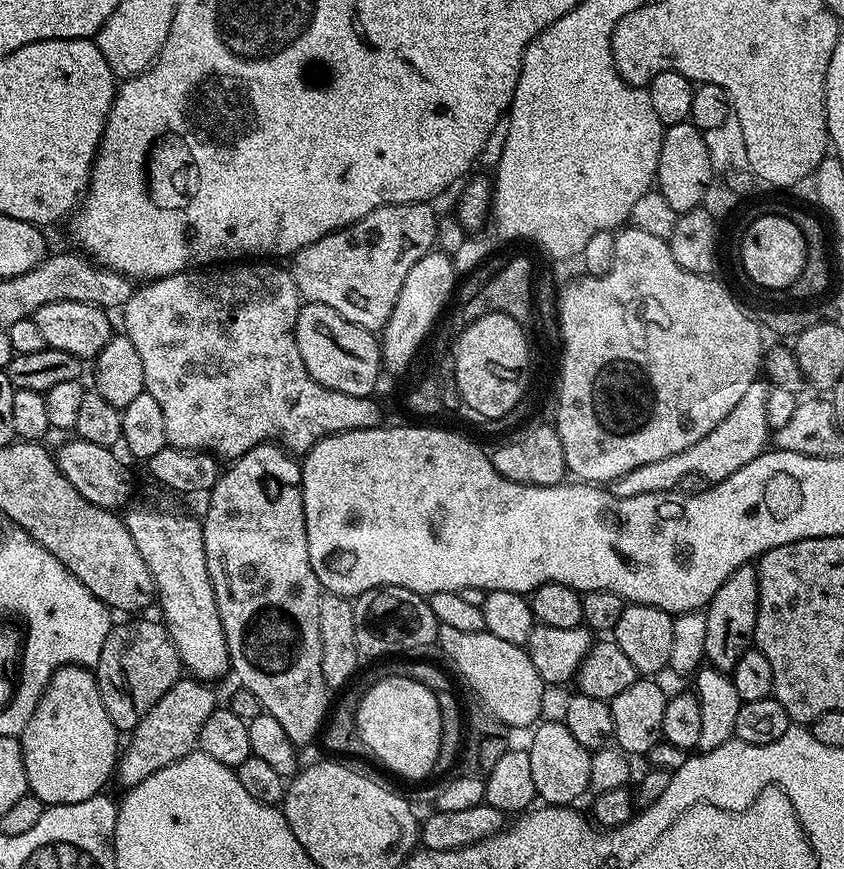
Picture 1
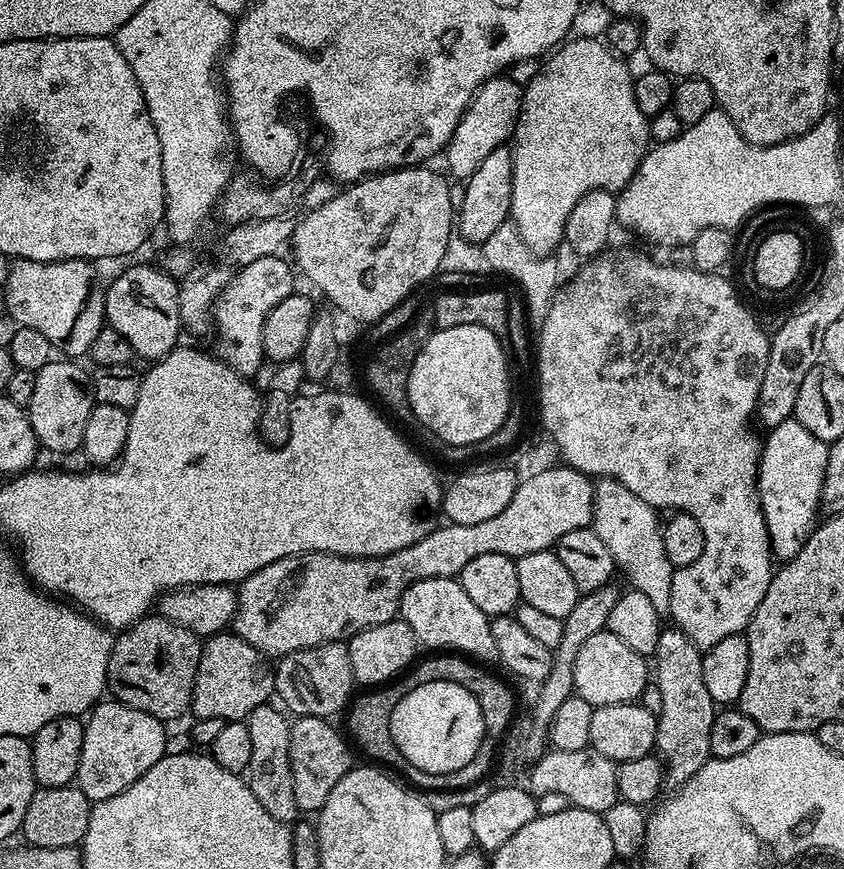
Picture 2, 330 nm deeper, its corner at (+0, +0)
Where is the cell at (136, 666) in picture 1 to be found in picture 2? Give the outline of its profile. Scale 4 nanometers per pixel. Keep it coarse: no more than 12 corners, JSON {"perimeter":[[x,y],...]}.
{"perimeter":[[149,614],[112,641],[111,699],[189,711],[201,637]]}

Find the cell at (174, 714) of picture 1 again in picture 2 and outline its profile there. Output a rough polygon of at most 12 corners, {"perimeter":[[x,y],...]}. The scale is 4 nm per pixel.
{"perimeter":[[225,630],[200,649],[190,712],[244,722],[274,668]]}

